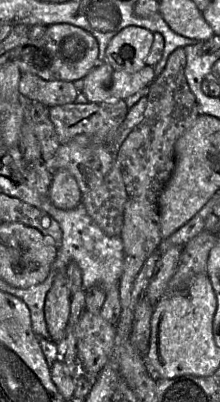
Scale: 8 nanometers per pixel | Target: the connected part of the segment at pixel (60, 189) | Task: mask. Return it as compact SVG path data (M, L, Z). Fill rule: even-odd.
M65 169L53 173L53 181L49 188L52 203L60 209L71 210L82 203L82 192L74 176Z

